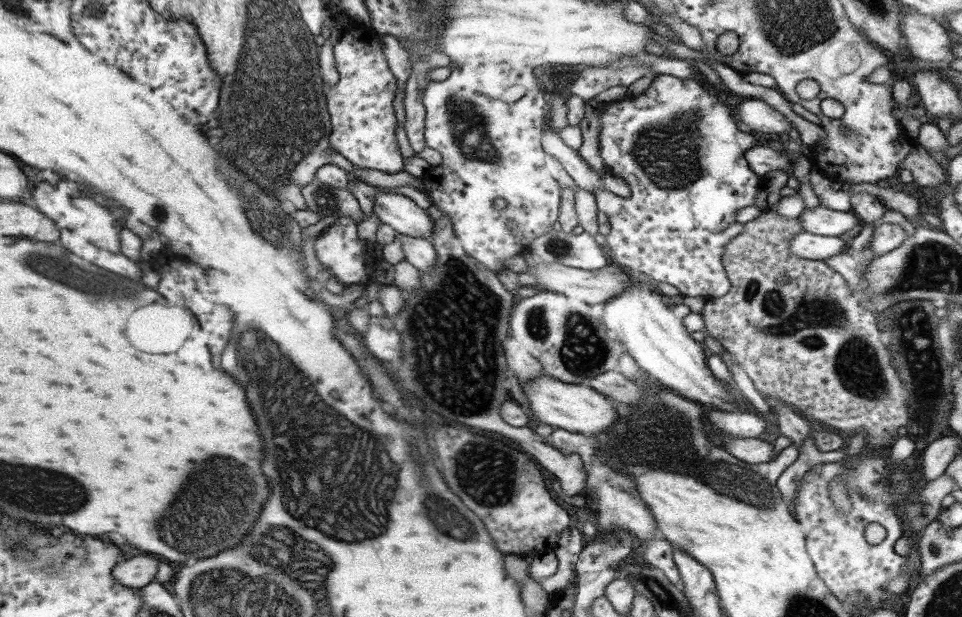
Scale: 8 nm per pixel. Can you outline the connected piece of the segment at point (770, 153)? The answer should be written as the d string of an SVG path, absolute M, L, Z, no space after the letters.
M752 147L744 152L744 158L750 165L750 170L758 177L766 176L771 171L792 173L794 170L795 156L785 152L773 150L770 147Z

